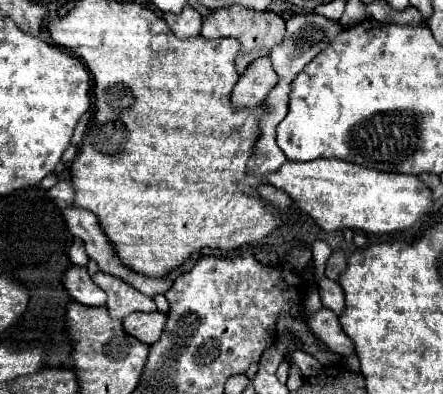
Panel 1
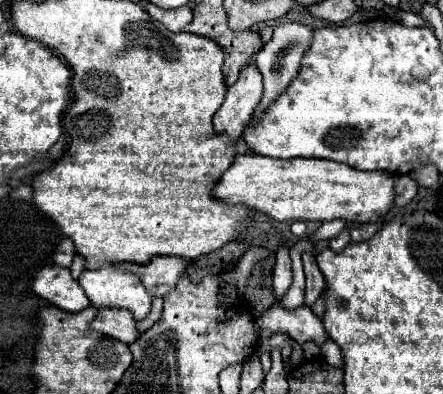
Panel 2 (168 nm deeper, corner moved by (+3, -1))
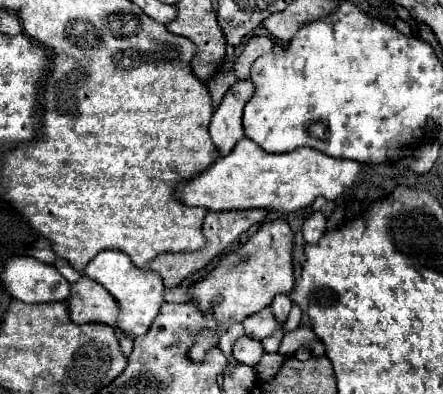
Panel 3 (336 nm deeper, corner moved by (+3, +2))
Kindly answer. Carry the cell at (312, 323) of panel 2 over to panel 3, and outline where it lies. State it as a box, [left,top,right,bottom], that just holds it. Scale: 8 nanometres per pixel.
[242,308,280,340]

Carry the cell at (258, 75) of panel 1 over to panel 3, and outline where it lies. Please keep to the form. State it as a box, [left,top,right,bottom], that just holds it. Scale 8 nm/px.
[210,80,252,156]

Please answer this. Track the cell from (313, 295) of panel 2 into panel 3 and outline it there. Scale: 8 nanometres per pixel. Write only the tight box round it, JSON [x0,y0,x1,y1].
[188,220,294,362]

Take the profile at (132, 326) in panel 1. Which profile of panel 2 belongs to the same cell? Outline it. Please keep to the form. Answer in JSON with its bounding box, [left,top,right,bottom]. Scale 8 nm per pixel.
[92,309,140,345]

